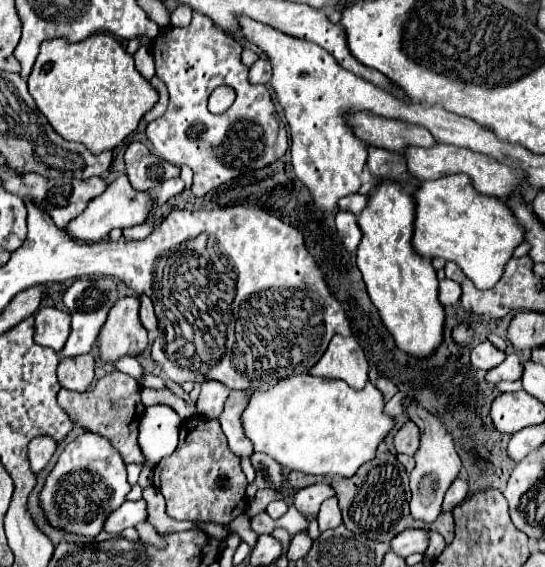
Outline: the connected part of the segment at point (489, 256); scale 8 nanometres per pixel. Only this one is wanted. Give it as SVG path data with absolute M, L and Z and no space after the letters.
M450 174L422 182L412 194L416 202L416 224L412 246L424 258L456 262L480 290L492 288L504 270L504 262L522 242L522 228L514 214L498 198L478 194L466 174Z

